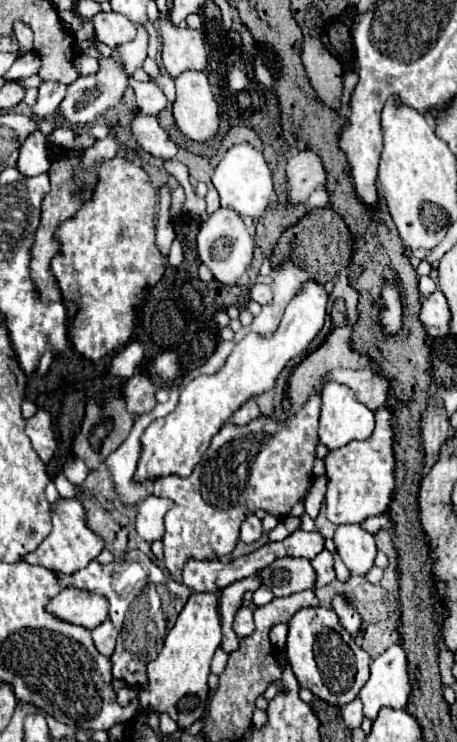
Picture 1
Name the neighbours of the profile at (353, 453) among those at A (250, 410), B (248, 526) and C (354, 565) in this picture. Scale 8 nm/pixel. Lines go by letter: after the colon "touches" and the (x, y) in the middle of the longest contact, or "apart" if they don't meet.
A: apart
B: apart
C: touches (347, 523)

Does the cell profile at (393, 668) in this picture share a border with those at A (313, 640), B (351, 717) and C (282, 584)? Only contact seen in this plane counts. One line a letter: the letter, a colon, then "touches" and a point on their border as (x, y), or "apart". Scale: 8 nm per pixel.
A: touches (366, 681)
B: touches (362, 706)
C: apart

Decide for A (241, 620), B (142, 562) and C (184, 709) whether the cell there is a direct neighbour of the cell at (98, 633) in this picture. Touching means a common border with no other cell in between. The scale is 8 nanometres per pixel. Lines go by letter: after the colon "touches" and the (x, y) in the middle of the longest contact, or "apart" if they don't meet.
A: apart
B: touches (116, 637)
C: apart

